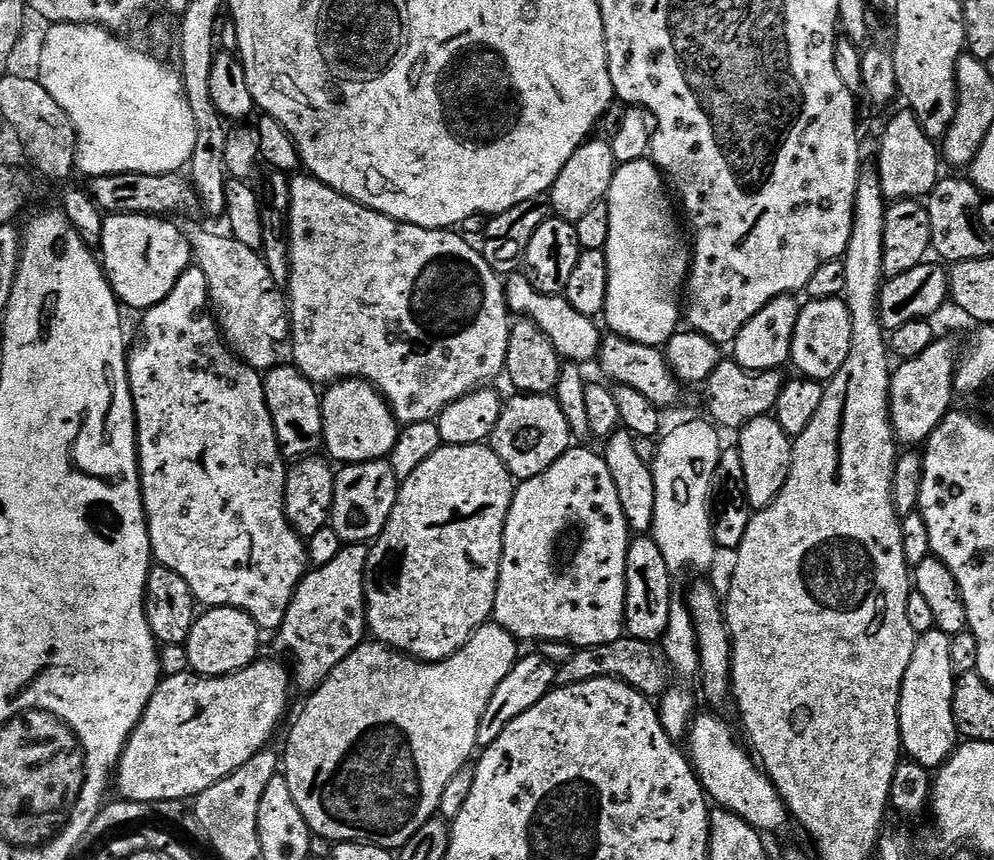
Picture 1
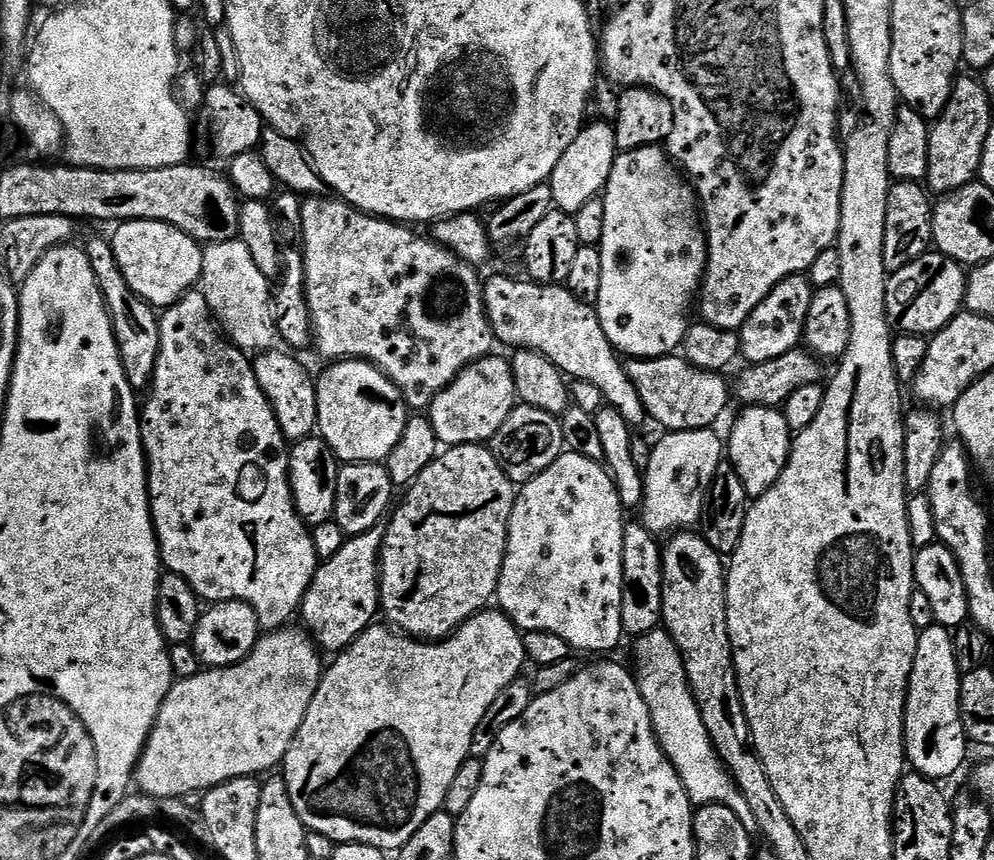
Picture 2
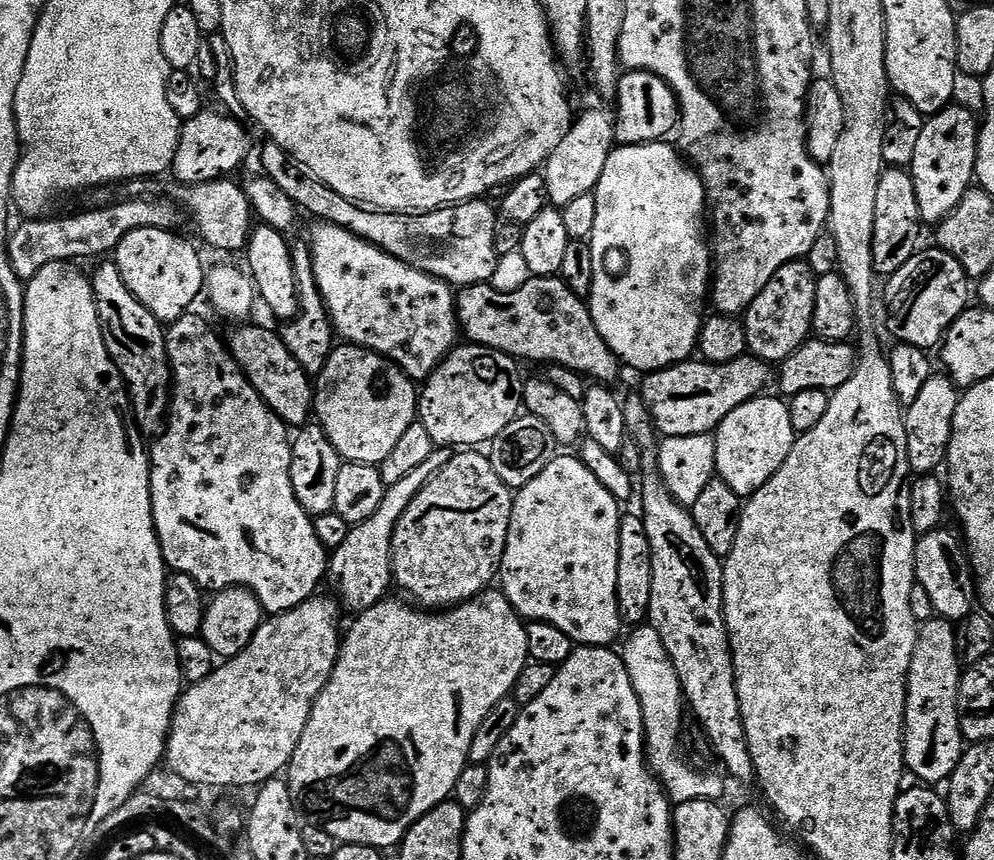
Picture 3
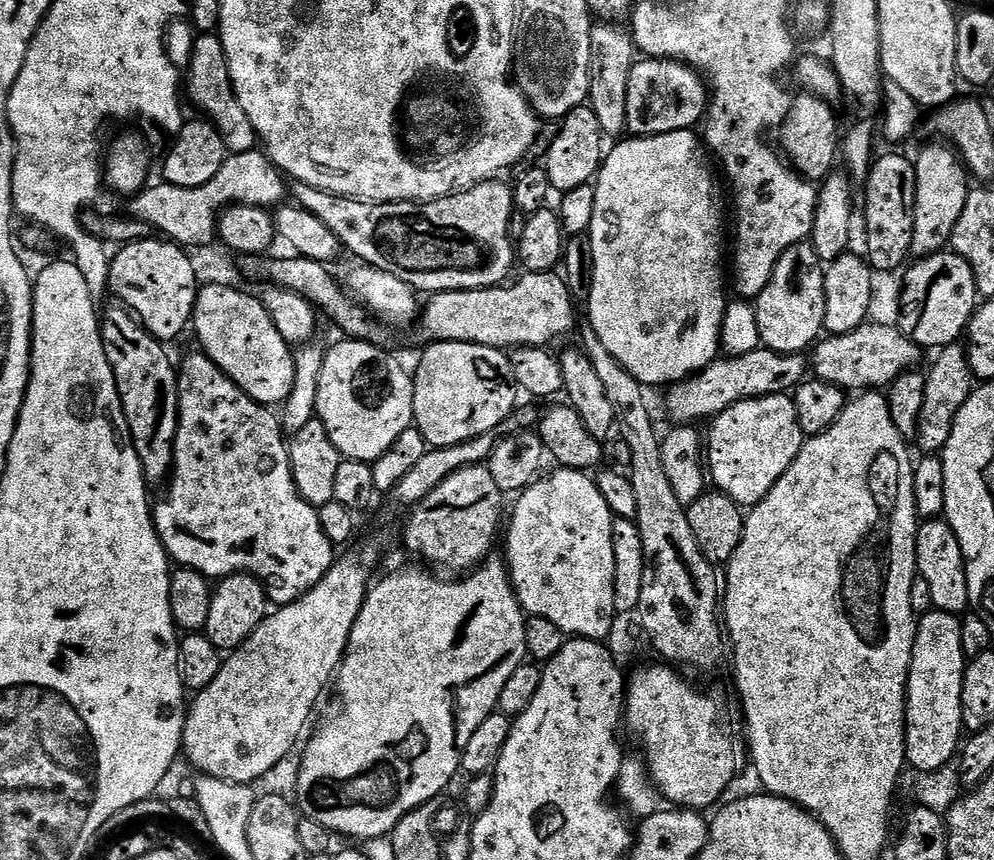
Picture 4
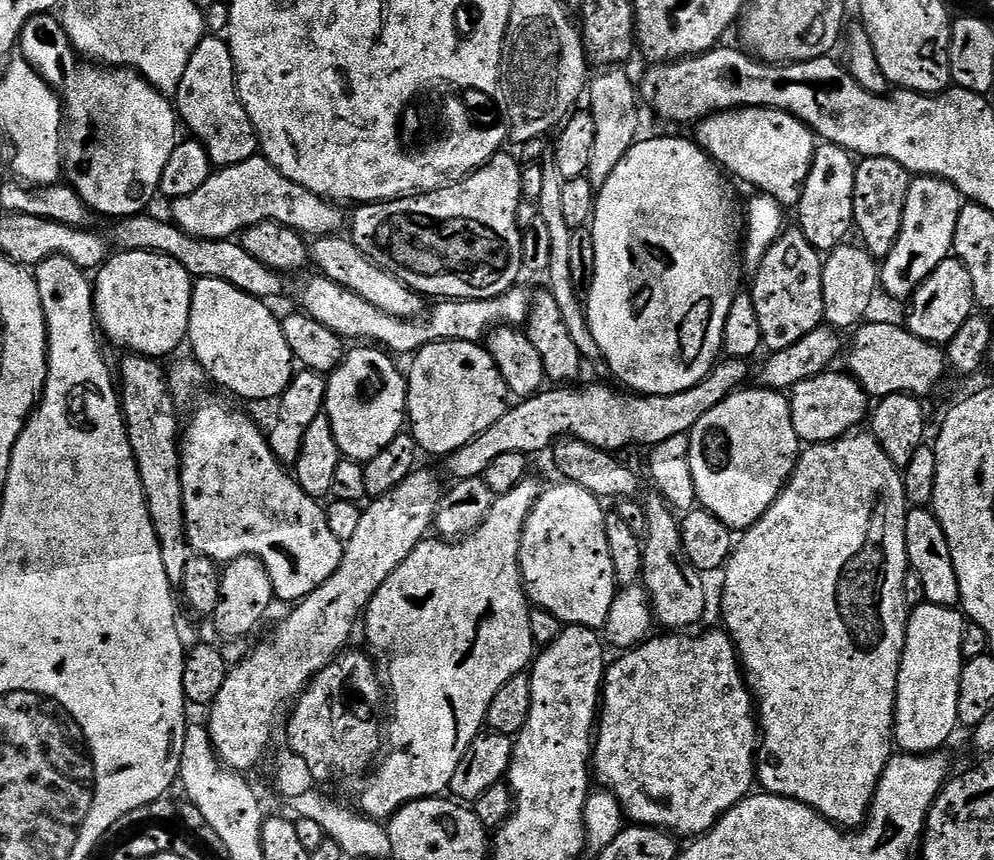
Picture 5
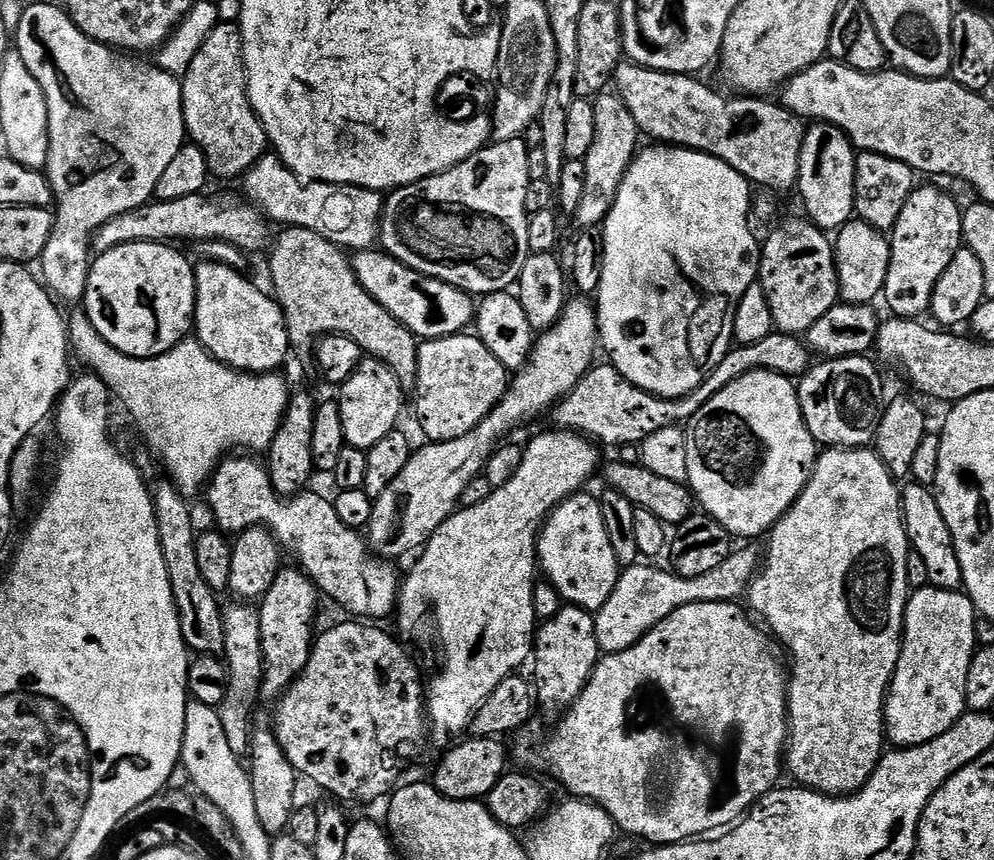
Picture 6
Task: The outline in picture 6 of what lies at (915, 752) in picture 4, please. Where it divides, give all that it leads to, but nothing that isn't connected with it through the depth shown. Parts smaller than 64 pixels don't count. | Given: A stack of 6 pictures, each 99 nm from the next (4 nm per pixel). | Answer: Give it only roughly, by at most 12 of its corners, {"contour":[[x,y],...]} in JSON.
{"contour":[[909,595],[886,736],[913,748],[966,711],[978,613]]}

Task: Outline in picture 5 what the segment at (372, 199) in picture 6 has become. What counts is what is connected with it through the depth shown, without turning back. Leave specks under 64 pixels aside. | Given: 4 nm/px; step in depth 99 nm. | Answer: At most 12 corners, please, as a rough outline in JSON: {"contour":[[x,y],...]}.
{"contour":[[263,155],[171,201],[177,228],[230,240],[272,220],[345,229],[340,207]]}

